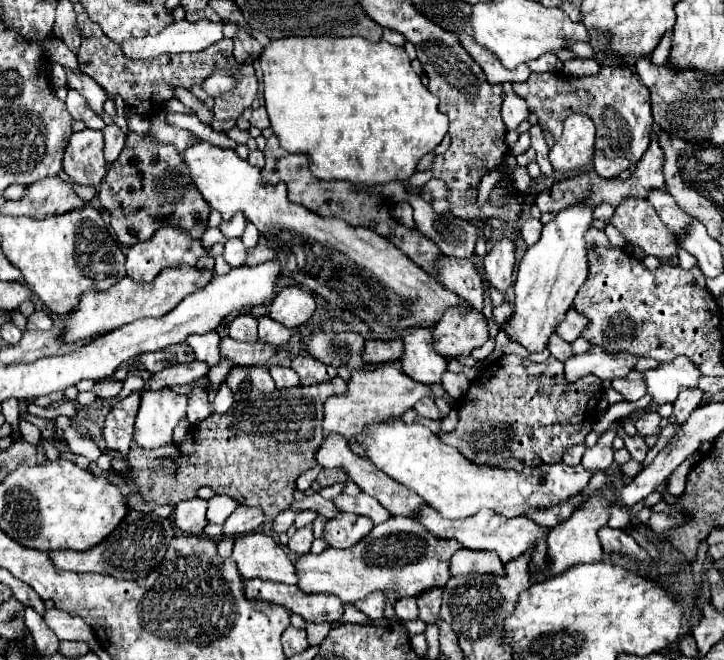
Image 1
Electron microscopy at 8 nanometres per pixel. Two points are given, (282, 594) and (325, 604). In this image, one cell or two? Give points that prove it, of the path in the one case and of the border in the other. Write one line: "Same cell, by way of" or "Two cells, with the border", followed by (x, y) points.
Same cell, by way of (303, 601)

